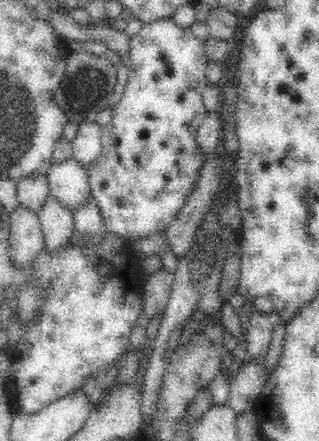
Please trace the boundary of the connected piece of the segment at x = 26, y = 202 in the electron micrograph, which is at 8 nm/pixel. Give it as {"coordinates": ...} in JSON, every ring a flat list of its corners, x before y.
{"coordinates":[[31,174,17,182,17,202,33,212,41,212,43,204,51,196,47,174]]}

